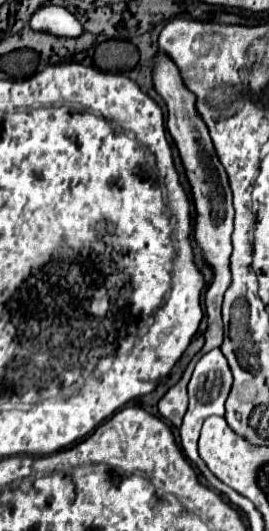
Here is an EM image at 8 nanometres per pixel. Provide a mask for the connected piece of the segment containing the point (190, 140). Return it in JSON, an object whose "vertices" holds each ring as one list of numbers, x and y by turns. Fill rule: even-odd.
{"vertices":[[158,53,156,57,156,67,154,67,154,89,158,91,158,95,162,95,162,99,166,101,168,107,168,121,166,127,174,139,174,145,178,149,178,155,182,159,182,167,186,173,186,179,190,183,190,191,192,191,192,199,194,199,194,207,196,207,196,221,194,221,194,239,198,243,198,247,202,249,202,257,204,261,212,267,214,271,214,279,206,289,204,301,206,301,206,315,208,315,208,329,204,333,204,347,192,358,188,364,182,379,170,387,166,391,166,395,158,401,158,411,164,419,168,419,174,427,182,425,182,417,188,409,188,393,186,393,186,385,188,385,198,360,208,353,214,347,222,345,222,315,220,315,220,307,222,307,222,295,230,285,230,253,232,253,232,243,230,243,230,235,232,235,232,219,234,219,234,207,232,207,232,193,230,193,230,185,226,179,226,171,222,167,222,163,216,157,214,145,210,141,208,129,204,125,204,121,198,117,196,109,194,109,194,95,182,85,182,77,176,69,176,65,164,55]]}

